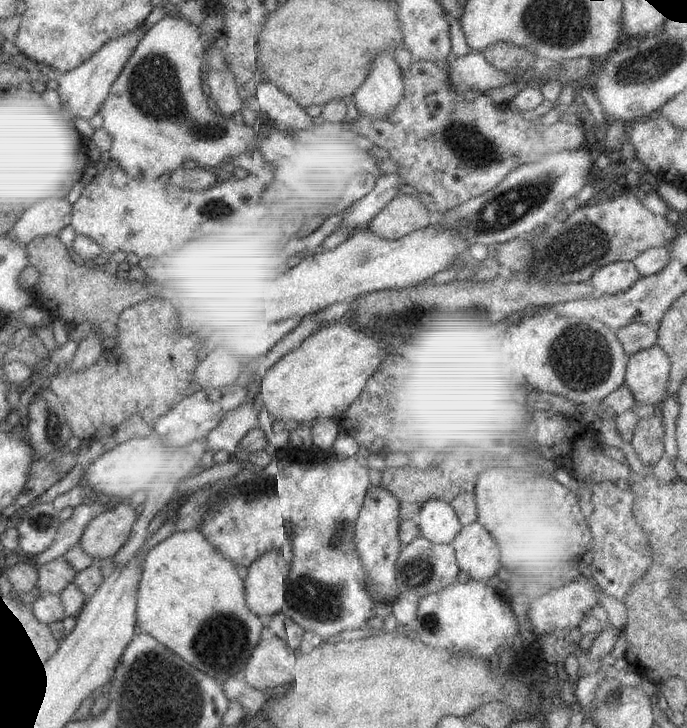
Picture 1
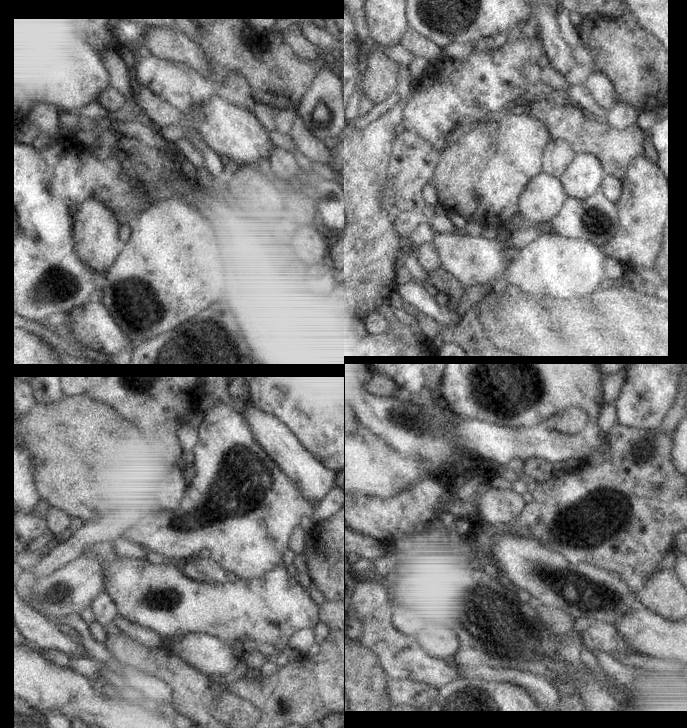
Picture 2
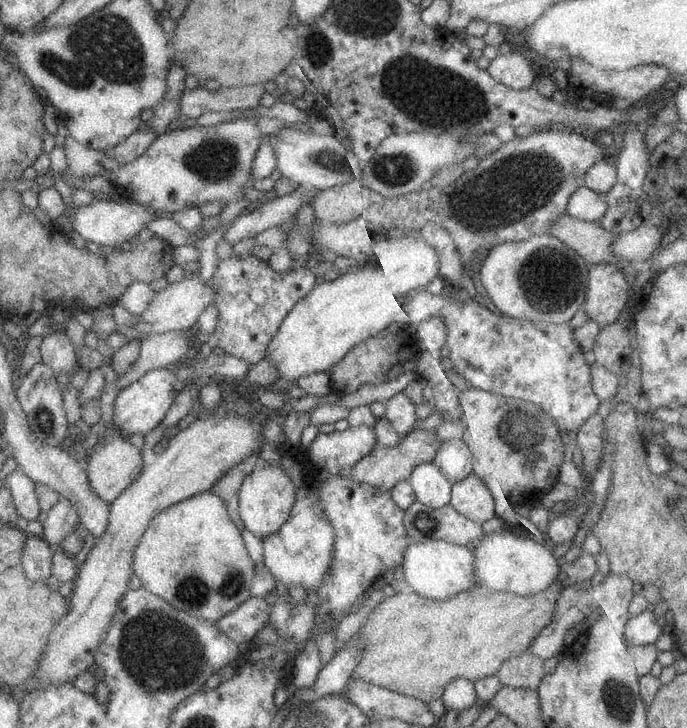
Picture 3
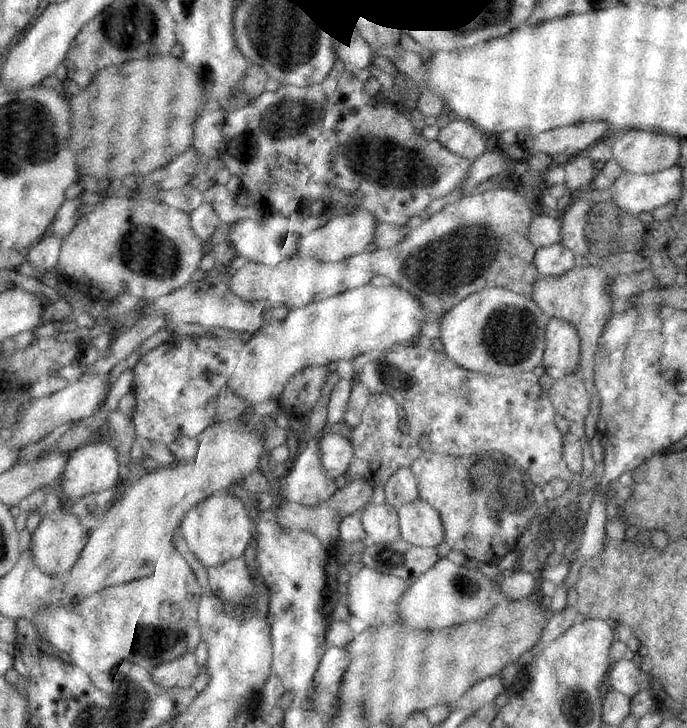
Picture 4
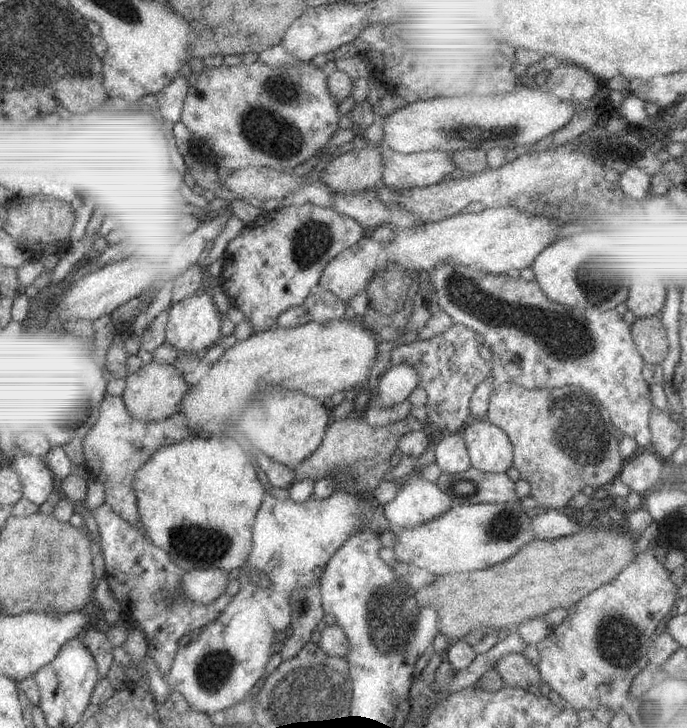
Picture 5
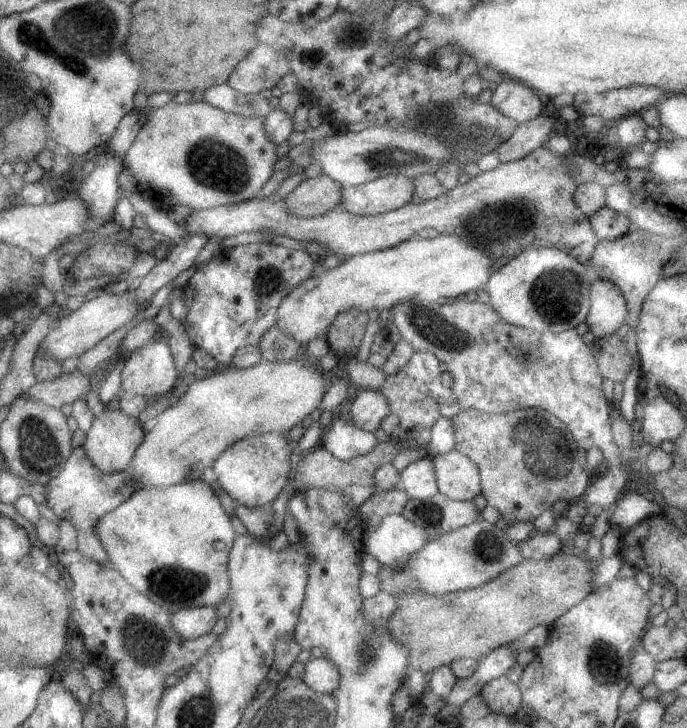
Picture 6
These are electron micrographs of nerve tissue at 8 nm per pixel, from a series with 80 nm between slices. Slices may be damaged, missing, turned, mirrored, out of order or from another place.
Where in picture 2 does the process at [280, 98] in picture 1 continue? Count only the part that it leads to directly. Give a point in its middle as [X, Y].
[110, 530]

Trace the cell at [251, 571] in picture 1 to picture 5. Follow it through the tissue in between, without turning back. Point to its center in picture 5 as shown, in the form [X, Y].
[288, 426]

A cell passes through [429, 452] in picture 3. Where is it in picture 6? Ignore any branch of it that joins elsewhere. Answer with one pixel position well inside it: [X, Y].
[356, 478]

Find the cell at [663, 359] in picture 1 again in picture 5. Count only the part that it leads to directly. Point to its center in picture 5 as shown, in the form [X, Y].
[646, 295]

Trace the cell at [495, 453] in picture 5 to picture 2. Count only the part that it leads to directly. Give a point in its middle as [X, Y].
[543, 195]

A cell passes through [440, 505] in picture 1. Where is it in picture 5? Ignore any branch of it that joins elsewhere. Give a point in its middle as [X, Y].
[451, 457]

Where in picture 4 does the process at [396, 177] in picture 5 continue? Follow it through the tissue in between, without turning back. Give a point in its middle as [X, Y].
[347, 235]

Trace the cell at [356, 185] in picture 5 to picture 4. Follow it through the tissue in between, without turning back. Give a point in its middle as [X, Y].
[255, 282]

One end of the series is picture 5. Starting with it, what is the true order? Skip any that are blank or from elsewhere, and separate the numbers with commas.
5, 6, 4, 3, 2, 1

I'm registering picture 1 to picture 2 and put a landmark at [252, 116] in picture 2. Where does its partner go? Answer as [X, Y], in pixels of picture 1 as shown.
[120, 445]

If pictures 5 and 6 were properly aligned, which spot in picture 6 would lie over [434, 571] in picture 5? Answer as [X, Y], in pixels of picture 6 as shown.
[408, 600]

